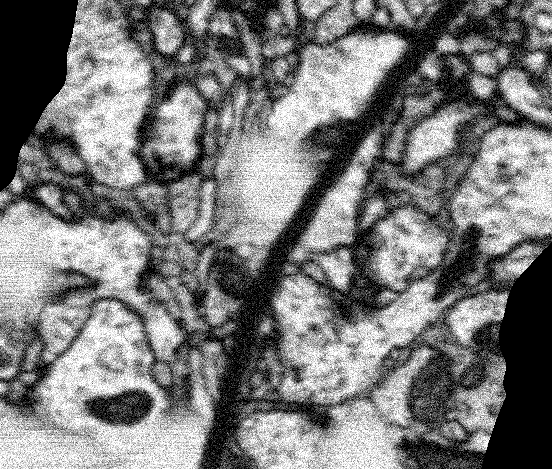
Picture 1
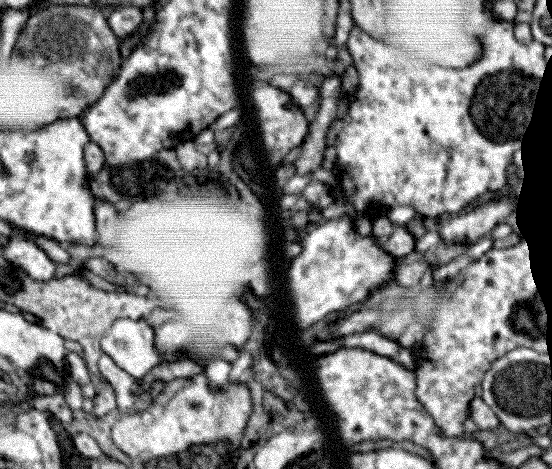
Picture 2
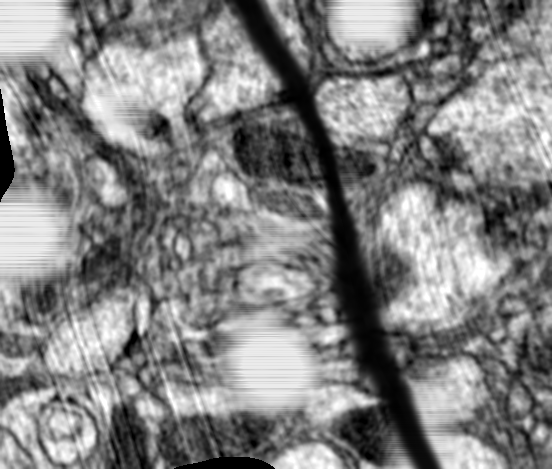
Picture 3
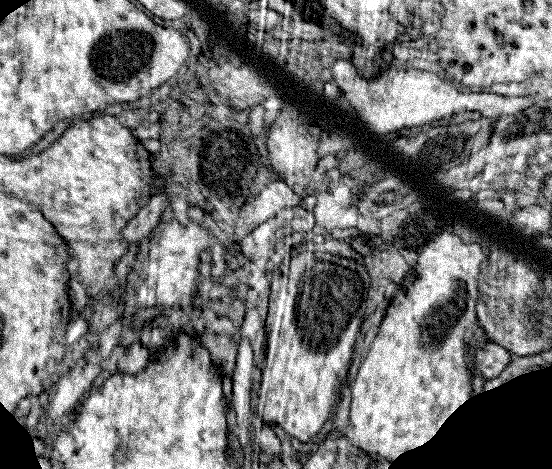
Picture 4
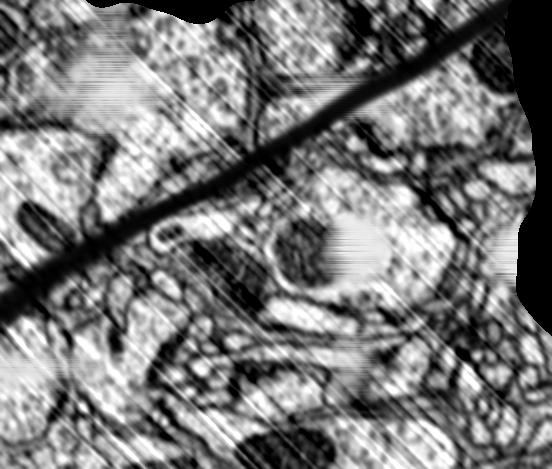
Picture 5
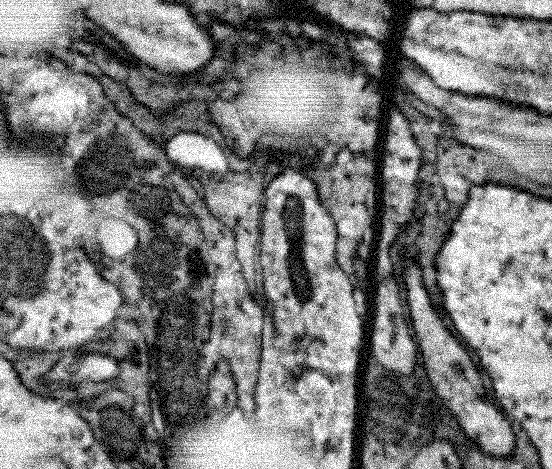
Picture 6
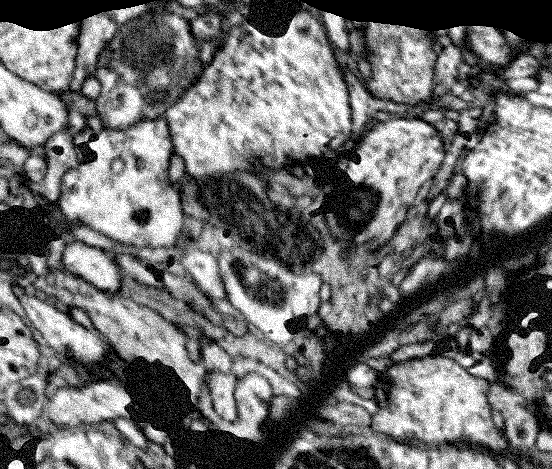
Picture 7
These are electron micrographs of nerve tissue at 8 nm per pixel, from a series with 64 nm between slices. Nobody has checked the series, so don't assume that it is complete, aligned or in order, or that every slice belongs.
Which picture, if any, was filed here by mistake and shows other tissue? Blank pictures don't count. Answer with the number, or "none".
6

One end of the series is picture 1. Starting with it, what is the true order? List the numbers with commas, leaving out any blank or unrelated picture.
1, 5, 3, 7, 2, 4

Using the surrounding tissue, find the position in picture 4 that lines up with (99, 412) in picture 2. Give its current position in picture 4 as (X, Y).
(314, 70)

